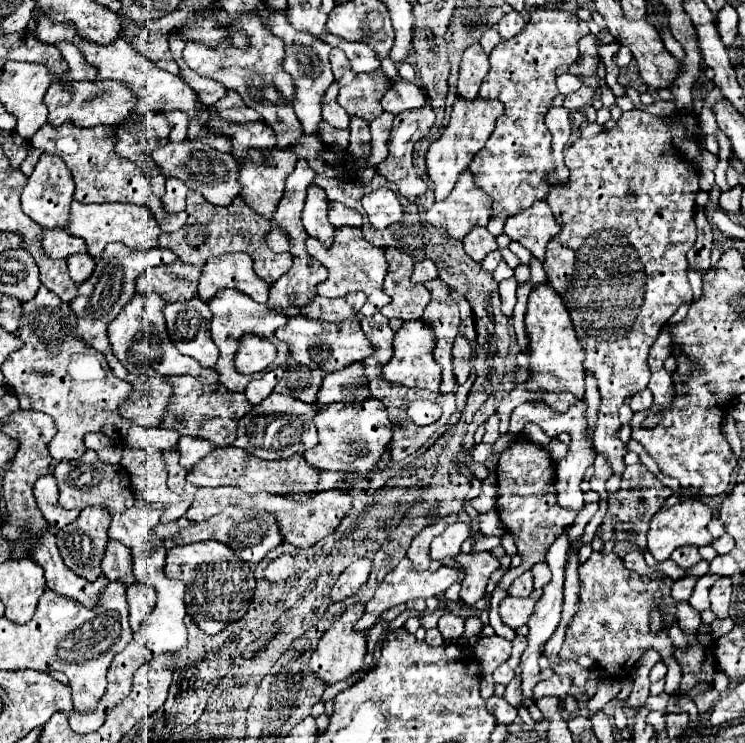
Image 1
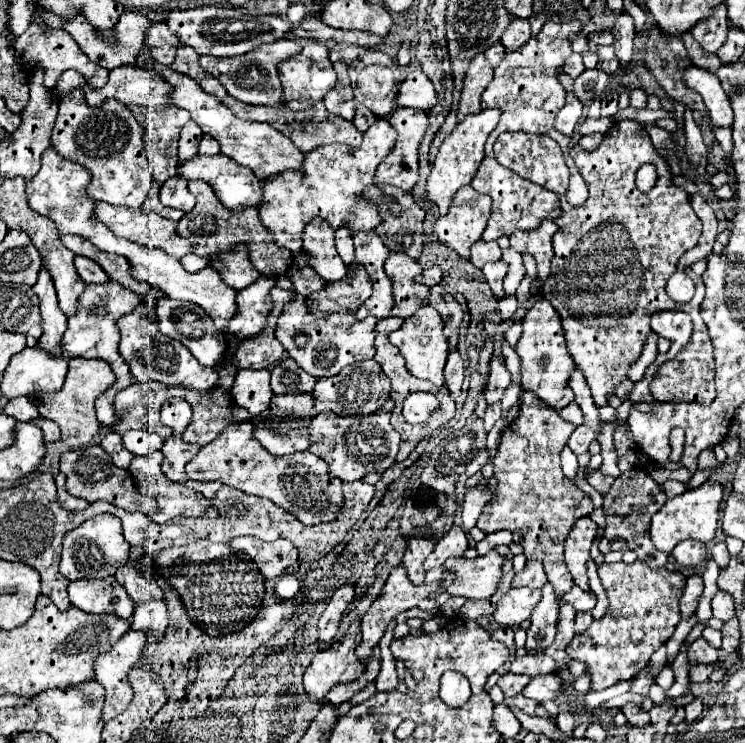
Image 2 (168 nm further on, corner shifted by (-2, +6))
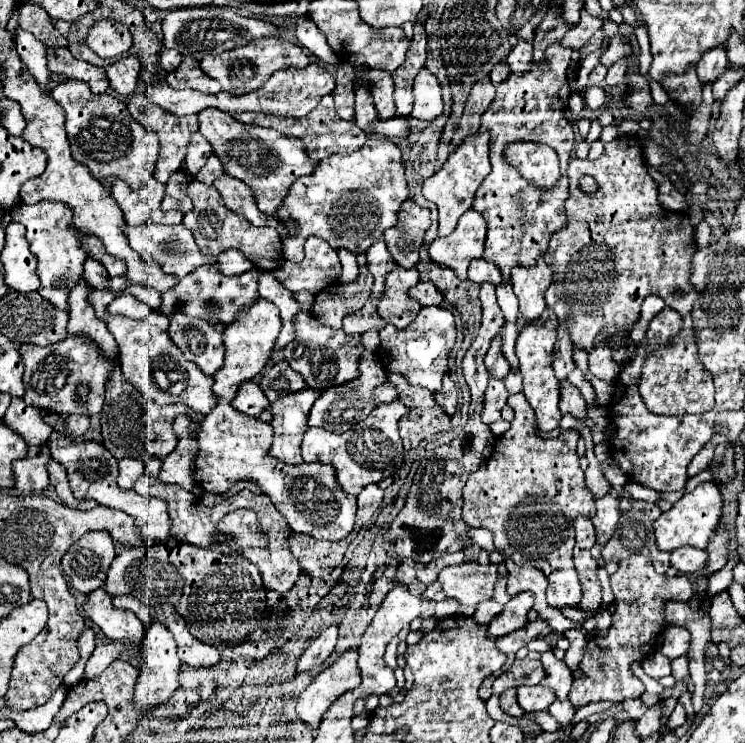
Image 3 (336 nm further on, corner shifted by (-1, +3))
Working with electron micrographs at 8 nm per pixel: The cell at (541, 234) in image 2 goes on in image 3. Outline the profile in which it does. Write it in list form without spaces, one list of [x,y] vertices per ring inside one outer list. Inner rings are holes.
[[[545,255],[537,257],[535,265],[523,267],[515,265],[511,269],[511,283],[513,291],[519,299],[519,311],[523,313],[525,321],[535,321],[545,311],[545,291],[551,283],[553,271],[545,261]]]

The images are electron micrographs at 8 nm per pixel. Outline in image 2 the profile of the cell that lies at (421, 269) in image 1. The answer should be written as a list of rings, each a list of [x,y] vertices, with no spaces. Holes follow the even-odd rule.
[[[432,266],[432,268],[426,268],[424,272],[422,272],[422,282],[426,284],[426,286],[436,286],[436,284],[440,284],[442,282],[442,270],[438,268],[438,266]]]

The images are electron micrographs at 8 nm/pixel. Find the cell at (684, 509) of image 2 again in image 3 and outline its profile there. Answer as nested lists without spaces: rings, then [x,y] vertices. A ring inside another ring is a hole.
[[[707,481],[695,487],[695,491],[685,493],[667,513],[663,513],[655,523],[655,537],[657,537],[657,547],[661,551],[673,551],[683,545],[691,545],[697,549],[705,549],[711,535],[719,527],[723,513],[723,493],[717,483]]]

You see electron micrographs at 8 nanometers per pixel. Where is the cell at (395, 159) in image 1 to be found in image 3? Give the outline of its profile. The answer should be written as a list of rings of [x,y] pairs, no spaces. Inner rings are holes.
[[[393,117],[387,121],[379,121],[373,132],[385,137],[407,137],[409,135],[409,117]]]

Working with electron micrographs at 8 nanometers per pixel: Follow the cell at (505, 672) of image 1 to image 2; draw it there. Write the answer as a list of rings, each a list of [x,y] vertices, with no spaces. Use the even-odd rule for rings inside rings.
[[[508,672],[508,674],[504,674],[504,676],[498,678],[498,686],[502,688],[502,692],[504,692],[506,698],[508,698],[508,696],[520,694],[522,688],[524,688],[528,682],[530,682],[530,676],[524,676],[524,674],[512,674],[512,672]]]

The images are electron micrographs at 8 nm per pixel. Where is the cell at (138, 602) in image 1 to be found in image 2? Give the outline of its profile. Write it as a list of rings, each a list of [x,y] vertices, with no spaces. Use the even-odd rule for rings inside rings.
[[[150,600],[134,608],[130,628],[146,632],[148,646],[154,646],[164,638],[166,626],[168,626],[168,610],[162,600]]]

